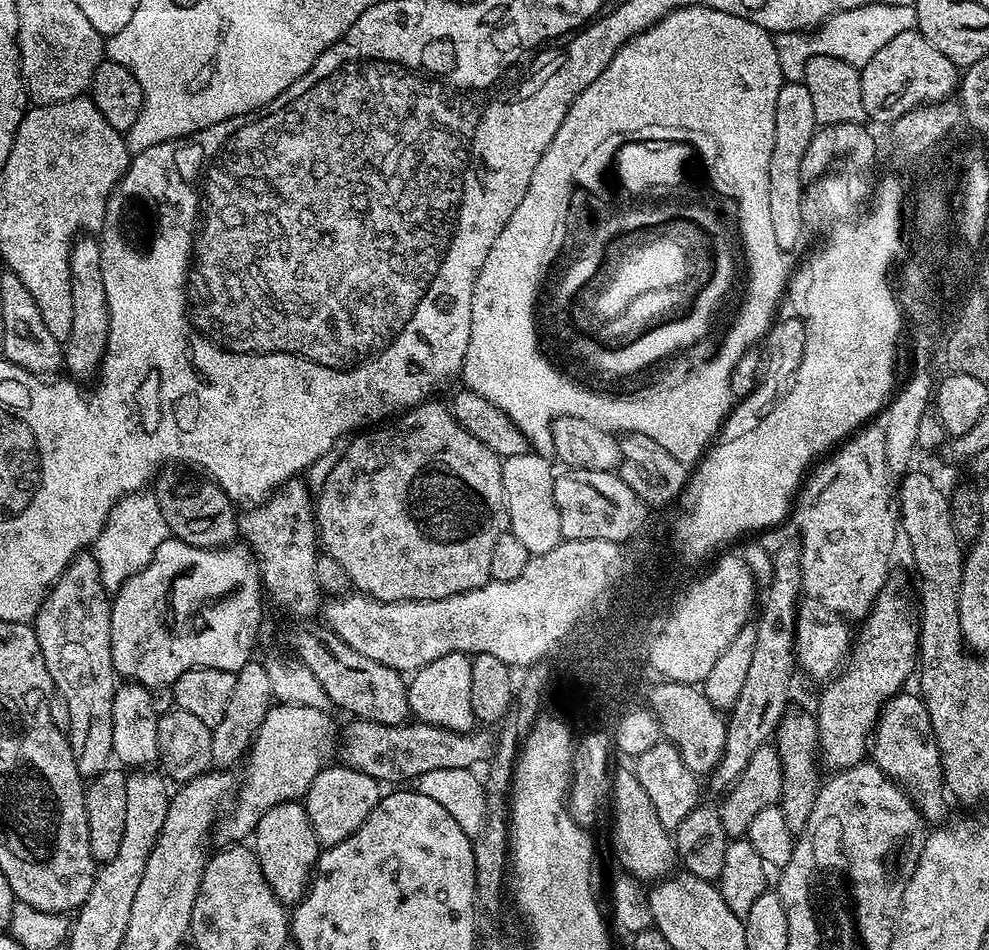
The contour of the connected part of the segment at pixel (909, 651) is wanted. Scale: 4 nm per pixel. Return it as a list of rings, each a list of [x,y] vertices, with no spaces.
[[[885,586],[862,623],[846,663],[823,685],[824,693],[814,709],[820,739],[818,752],[823,767],[832,768],[828,770],[852,768],[865,759],[870,748],[870,733],[881,708],[907,685],[904,683],[908,675],[911,672],[913,675],[918,668],[920,626],[913,601],[911,604],[898,589]]]

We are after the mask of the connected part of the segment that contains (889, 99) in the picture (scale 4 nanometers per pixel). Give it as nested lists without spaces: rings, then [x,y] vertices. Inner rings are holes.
[[[919,30],[898,34],[860,68],[864,115],[881,126],[892,124],[910,110],[949,99],[958,88],[958,69],[942,50],[930,46]]]

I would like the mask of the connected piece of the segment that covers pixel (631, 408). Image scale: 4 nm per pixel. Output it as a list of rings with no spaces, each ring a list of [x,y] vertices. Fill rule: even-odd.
[[[697,2],[689,8],[679,8],[666,13],[657,24],[650,26],[645,32],[640,32],[634,39],[621,46],[618,54],[614,54],[612,64],[606,66],[606,70],[602,70],[602,74],[598,74],[598,78],[594,78],[594,82],[590,82],[590,86],[586,86],[586,90],[582,90],[580,97],[572,103],[566,118],[562,118],[562,126],[558,126],[558,134],[554,134],[554,142],[550,142],[550,146],[546,146],[546,154],[542,154],[542,162],[538,162],[538,166],[534,166],[534,178],[530,178],[526,198],[522,198],[522,202],[518,202],[518,210],[514,210],[514,214],[510,214],[510,222],[506,222],[506,226],[502,226],[502,234],[498,234],[498,238],[494,238],[494,246],[490,246],[490,254],[486,254],[486,262],[482,262],[482,270],[474,282],[474,298],[470,310],[470,346],[466,346],[466,358],[464,359],[462,373],[463,387],[469,392],[480,394],[482,398],[486,398],[486,402],[494,402],[494,406],[498,406],[498,410],[505,412],[522,430],[522,434],[535,451],[541,454],[552,452],[554,446],[552,421],[558,417],[585,419],[586,422],[598,426],[599,429],[613,434],[627,434],[630,432],[645,434],[646,437],[658,442],[660,446],[665,447],[670,454],[673,454],[674,458],[678,458],[679,461],[685,464],[699,461],[707,446],[715,439],[714,434],[727,414],[728,416],[730,414],[732,404],[729,386],[732,381],[733,368],[737,365],[739,358],[742,358],[742,354],[751,351],[756,346],[755,343],[759,339],[761,341],[768,334],[775,319],[775,312],[785,295],[784,288],[787,289],[790,280],[787,253],[781,252],[778,242],[774,238],[774,229],[770,222],[770,154],[774,150],[774,114],[778,106],[778,90],[782,90],[784,83],[782,71],[779,70],[778,66],[778,53],[775,50],[775,42],[765,28],[754,26],[754,22],[743,20],[734,14],[726,14],[722,10],[703,8]],[[626,146],[658,148],[658,150],[662,150],[662,154],[666,150],[674,148],[674,146],[684,148],[686,154],[688,154],[690,148],[694,148],[694,154],[698,158],[690,162],[688,174],[686,176],[674,174],[676,179],[676,196],[674,198],[678,198],[678,196],[682,198],[682,190],[724,190],[726,194],[734,194],[740,200],[738,209],[742,210],[742,219],[744,220],[745,246],[752,285],[749,293],[745,296],[745,305],[738,312],[735,320],[736,332],[732,332],[732,336],[728,336],[728,344],[724,345],[724,352],[720,352],[720,356],[713,360],[712,364],[708,364],[708,368],[704,368],[704,372],[696,372],[696,376],[688,376],[688,380],[684,380],[684,384],[680,384],[680,388],[668,388],[668,392],[644,392],[644,396],[636,396],[636,400],[612,400],[612,404],[608,404],[608,400],[596,400],[596,396],[588,396],[588,392],[580,392],[580,388],[572,388],[572,384],[568,384],[568,380],[560,380],[560,376],[556,376],[556,372],[553,372],[552,368],[548,368],[548,364],[544,364],[544,360],[540,360],[540,356],[536,356],[536,348],[532,348],[532,320],[528,320],[528,304],[532,304],[532,288],[536,288],[536,279],[542,278],[543,272],[550,270],[550,274],[554,276],[550,286],[556,291],[560,284],[564,284],[563,267],[568,267],[568,260],[572,260],[573,263],[580,260],[580,256],[584,256],[584,248],[588,248],[588,244],[592,244],[592,240],[596,240],[596,232],[568,232],[568,230],[574,228],[574,214],[566,210],[568,204],[570,204],[570,198],[567,195],[568,186],[572,182],[578,182],[578,180],[586,186],[596,186],[600,170],[610,160],[612,150],[624,150]],[[560,236],[562,236],[562,262],[552,264],[552,268],[546,268],[548,260],[552,260],[552,252],[556,252],[556,244],[560,244]]]

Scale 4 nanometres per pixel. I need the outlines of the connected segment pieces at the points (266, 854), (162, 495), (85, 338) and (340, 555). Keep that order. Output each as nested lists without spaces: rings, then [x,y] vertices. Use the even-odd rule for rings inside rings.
[[[291,800],[266,810],[256,827],[255,840],[254,851],[262,866],[262,874],[266,874],[266,882],[270,882],[270,890],[274,890],[281,904],[295,906],[308,892],[312,873],[316,871],[316,860],[322,851],[303,803]]]
[[[167,472],[155,481],[154,495],[162,510],[162,518],[166,518],[169,533],[175,539],[199,548],[231,545],[235,541],[232,539],[238,536],[238,508],[232,499],[213,480],[203,475],[179,476],[176,472]]]
[[[81,234],[72,242],[70,250],[70,298],[74,301],[74,326],[70,326],[68,339],[63,341],[63,367],[67,375],[77,382],[97,379],[100,364],[104,361],[106,344],[110,338],[110,310],[106,302],[106,282],[102,282],[102,262],[100,261],[100,241],[95,235]]]
[[[425,402],[416,408],[395,417],[391,422],[381,423],[371,430],[361,431],[348,440],[342,458],[338,458],[338,466],[330,470],[330,478],[318,489],[314,500],[318,540],[323,551],[331,555],[346,570],[350,585],[357,593],[372,596],[382,602],[397,604],[403,600],[437,600],[450,598],[454,594],[469,592],[480,588],[492,579],[490,574],[490,554],[494,554],[494,546],[498,538],[509,531],[508,511],[504,505],[502,494],[502,460],[490,446],[478,442],[470,430],[466,430],[452,417],[452,409],[447,403]]]

